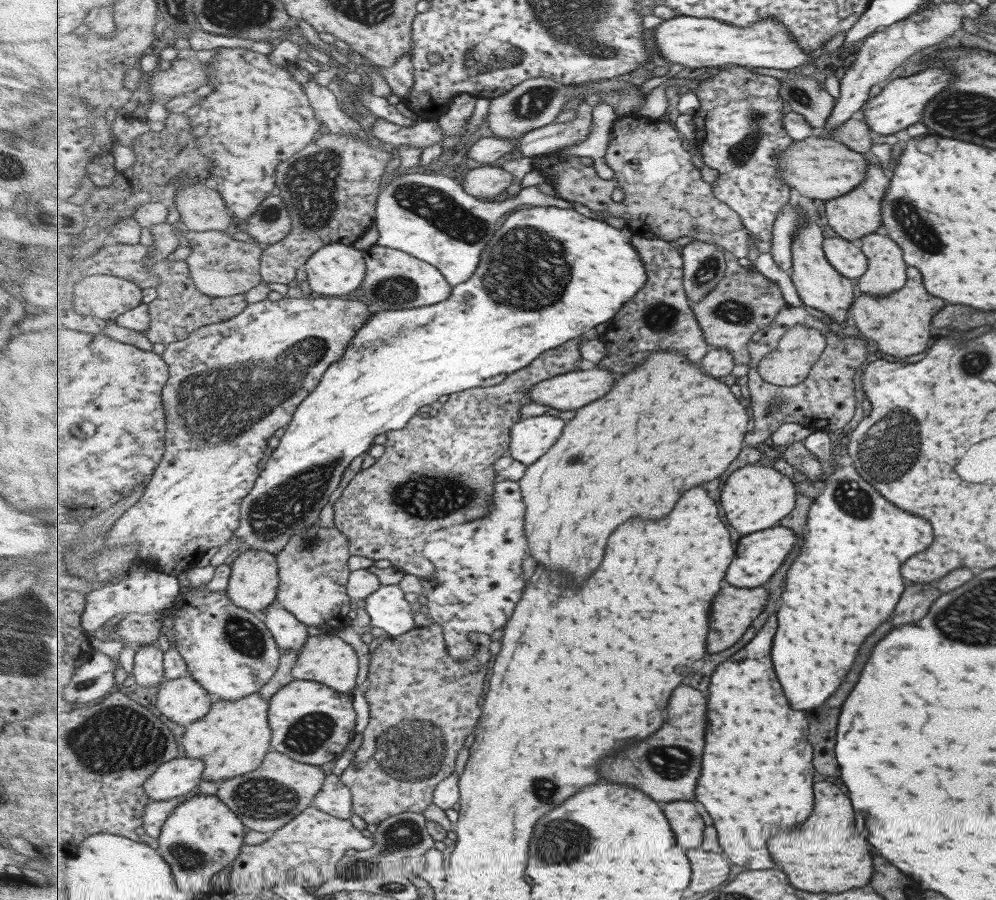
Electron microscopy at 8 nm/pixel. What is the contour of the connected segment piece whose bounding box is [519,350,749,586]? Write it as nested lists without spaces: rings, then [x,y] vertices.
[[[678,350],[656,353],[654,356],[655,358],[651,358],[651,362],[647,362],[647,366],[641,366],[639,370],[625,374],[619,380],[619,386],[615,386],[615,390],[611,390],[611,394],[607,394],[607,398],[603,398],[603,402],[593,402],[591,406],[576,410],[577,416],[573,420],[567,421],[562,437],[559,438],[555,446],[541,460],[535,462],[535,465],[529,466],[525,476],[519,481],[527,506],[526,532],[527,540],[529,540],[529,554],[541,566],[545,566],[549,570],[575,572],[575,574],[565,574],[565,578],[569,578],[573,586],[585,584],[593,576],[591,572],[595,572],[601,566],[611,532],[615,532],[621,524],[625,524],[627,520],[631,520],[635,516],[645,518],[645,520],[663,520],[663,518],[667,518],[687,490],[723,476],[727,472],[727,468],[739,456],[741,448],[744,447],[745,434],[749,432],[749,428],[747,428],[749,426],[749,416],[747,416],[747,412],[743,412],[745,405],[739,402],[739,398],[735,398],[731,388],[727,384],[719,382],[717,378],[707,376],[707,372],[703,372],[699,368],[699,364],[691,363]]]

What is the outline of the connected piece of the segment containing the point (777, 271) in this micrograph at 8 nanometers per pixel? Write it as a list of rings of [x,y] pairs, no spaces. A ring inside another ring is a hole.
[[[759,252],[756,259],[753,260],[754,267],[763,276],[767,276],[773,282],[779,283],[779,288],[783,290],[783,296],[787,300],[787,304],[792,307],[803,305],[792,280],[791,272],[781,269],[777,261],[773,258],[773,253]]]

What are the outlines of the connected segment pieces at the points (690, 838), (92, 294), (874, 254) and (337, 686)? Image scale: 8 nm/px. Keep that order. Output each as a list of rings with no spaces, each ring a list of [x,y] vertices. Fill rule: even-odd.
[[[671,802],[667,804],[667,818],[671,818],[671,827],[679,834],[679,846],[686,851],[699,849],[705,839],[705,822],[697,812],[693,802]]]
[[[87,275],[75,286],[75,311],[115,321],[141,305],[143,288],[113,275]]]
[[[878,231],[861,238],[861,252],[865,255],[869,268],[856,280],[856,285],[862,294],[883,298],[895,290],[899,290],[906,280],[905,262],[901,260],[901,249],[889,237]]]
[[[324,630],[319,635],[307,638],[305,648],[298,654],[293,674],[297,680],[321,682],[341,693],[349,693],[357,686],[359,656],[347,642],[338,638],[330,630]]]

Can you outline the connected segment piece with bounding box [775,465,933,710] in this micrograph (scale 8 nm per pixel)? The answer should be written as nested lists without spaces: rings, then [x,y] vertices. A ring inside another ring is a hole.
[[[837,465],[834,469],[826,471],[821,481],[824,483],[823,492],[815,498],[813,506],[811,506],[808,512],[809,518],[809,534],[805,538],[805,546],[799,554],[799,558],[795,560],[795,564],[791,566],[789,570],[789,576],[787,576],[787,586],[785,586],[785,592],[783,592],[783,606],[779,610],[779,620],[781,620],[781,630],[779,630],[779,638],[775,638],[775,670],[777,674],[781,676],[779,682],[783,682],[783,688],[785,688],[785,694],[791,702],[791,706],[795,706],[795,710],[815,710],[817,706],[821,706],[837,688],[839,684],[843,682],[847,670],[851,668],[855,656],[857,656],[857,650],[861,646],[861,642],[881,624],[885,622],[891,612],[893,612],[893,606],[897,602],[897,598],[901,596],[905,584],[903,584],[903,578],[899,574],[899,566],[911,558],[913,554],[921,552],[923,548],[927,548],[931,542],[933,542],[933,534],[931,534],[931,528],[927,522],[923,522],[923,518],[915,518],[907,512],[901,512],[901,510],[895,510],[895,506],[891,506],[887,500],[883,500],[883,496],[875,490],[874,486],[865,482],[860,477],[860,474],[851,465],[841,466]]]

